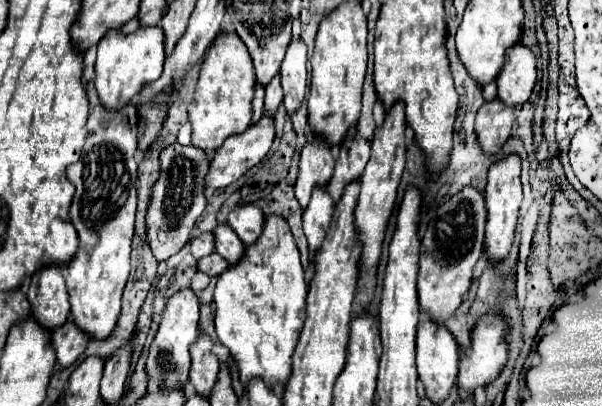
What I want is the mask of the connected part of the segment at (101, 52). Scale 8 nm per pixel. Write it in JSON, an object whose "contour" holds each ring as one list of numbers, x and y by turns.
{"contour":[[159,26,139,28,133,34,123,34,121,30,107,30,97,48,95,64,95,86,101,104,111,110,123,108,131,98,135,98,145,82,157,80,161,76,165,62,165,34]]}

